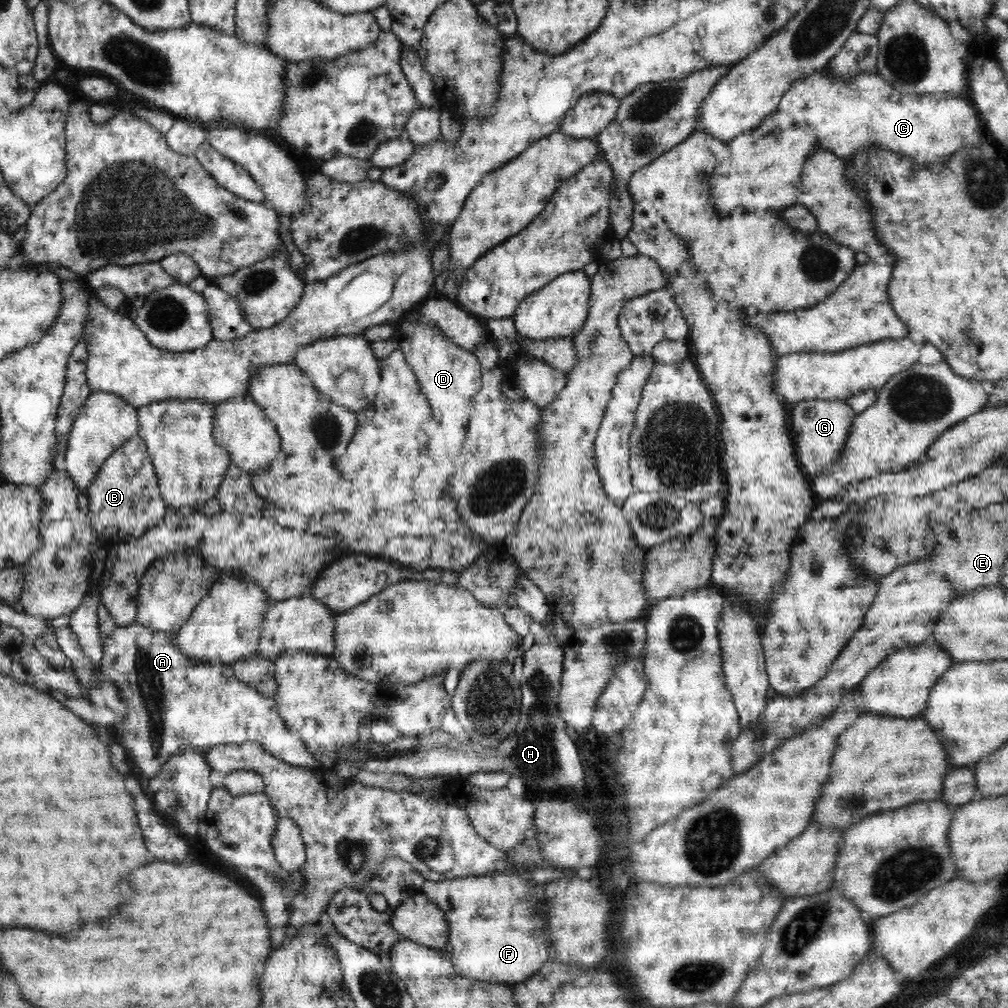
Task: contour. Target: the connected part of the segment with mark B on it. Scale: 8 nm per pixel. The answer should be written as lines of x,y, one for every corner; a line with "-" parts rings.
138,435
105,460
86,494
89,500
87,517
101,542
122,544
136,539
164,518
169,509
157,482
145,441

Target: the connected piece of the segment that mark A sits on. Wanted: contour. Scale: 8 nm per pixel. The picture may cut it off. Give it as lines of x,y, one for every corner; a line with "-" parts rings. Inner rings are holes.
132,620
126,626
116,626
103,642
103,659
100,669
117,687
127,701
129,713
122,730
115,730
114,737
124,741
123,746
138,772
152,779
154,774
180,746
193,746
200,752
212,750
223,744
242,744
246,741
260,743
274,758
310,771
325,770
322,763
308,752
298,733
292,732
279,715
274,699
266,698
254,688
238,680
231,665
220,662
204,663
191,659
178,648
177,631
164,632
142,626

